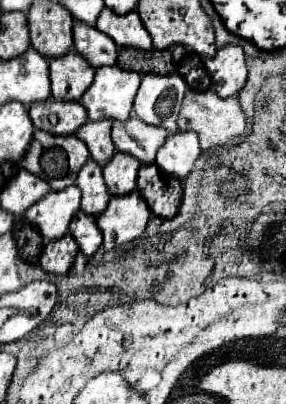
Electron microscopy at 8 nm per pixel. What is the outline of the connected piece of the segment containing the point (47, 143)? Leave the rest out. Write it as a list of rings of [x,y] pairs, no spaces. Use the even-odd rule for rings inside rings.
[[[34,131],[34,139],[26,149],[26,159],[22,159],[22,167],[40,179],[44,179],[54,191],[62,191],[76,183],[76,175],[80,167],[88,161],[88,147],[76,135],[68,135],[66,139],[58,139],[58,135],[46,135],[46,131]]]

